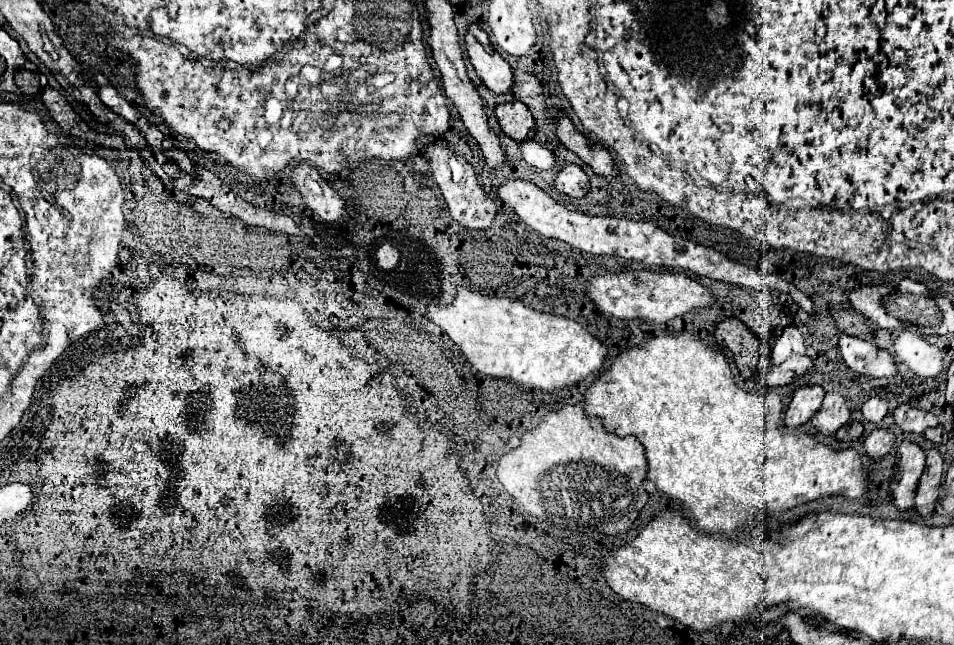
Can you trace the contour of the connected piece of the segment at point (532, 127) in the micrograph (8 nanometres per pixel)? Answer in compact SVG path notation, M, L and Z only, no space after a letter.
M520 101L514 103L504 103L494 107L494 115L506 135L510 135L516 141L522 139L532 139L536 133L536 121L530 115L528 107Z

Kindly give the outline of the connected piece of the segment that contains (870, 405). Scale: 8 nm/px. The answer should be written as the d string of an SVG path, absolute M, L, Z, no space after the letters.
M872 395L868 401L864 401L864 405L862 405L862 415L870 421L870 423L874 423L874 425L878 425L884 417L886 417L886 413L888 413L888 403L882 399L882 397L878 397L878 395Z

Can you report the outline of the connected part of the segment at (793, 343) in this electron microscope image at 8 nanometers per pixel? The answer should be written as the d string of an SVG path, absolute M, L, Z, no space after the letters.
M788 325L770 349L772 349L772 363L782 363L790 355L806 355L804 339L796 325Z

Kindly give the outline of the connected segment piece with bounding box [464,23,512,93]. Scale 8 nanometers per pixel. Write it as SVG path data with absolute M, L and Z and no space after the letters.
M470 23L464 45L468 51L468 59L474 65L478 77L486 83L494 93L506 93L512 87L512 69L510 65L494 51L488 41L488 35L476 25Z

